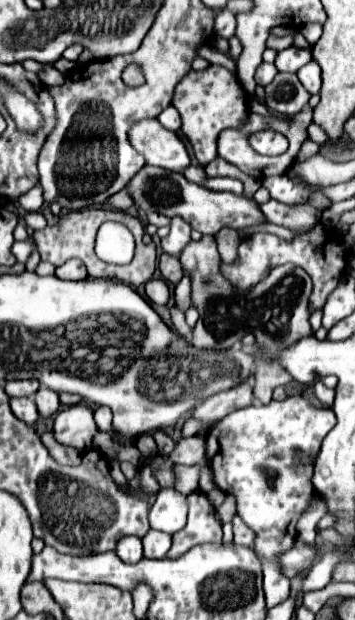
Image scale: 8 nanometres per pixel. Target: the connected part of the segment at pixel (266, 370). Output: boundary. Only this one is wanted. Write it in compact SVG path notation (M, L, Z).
M258 358L258 368L254 372L254 396L262 402L268 404L272 400L272 392L276 386L286 386L292 378L278 366L278 362L266 362L266 358Z

